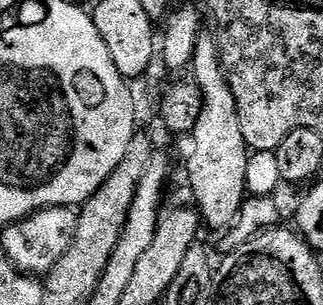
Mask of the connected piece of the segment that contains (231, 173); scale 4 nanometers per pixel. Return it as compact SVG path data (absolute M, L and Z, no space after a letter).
M203 34L197 39L191 76L201 91L201 113L191 133L193 153L189 156L189 188L197 199L195 207L202 221L208 227L210 224L213 228L228 230L241 215L241 206L247 199L245 183L251 152L245 146L243 130L239 130L239 110L221 65L216 35Z

